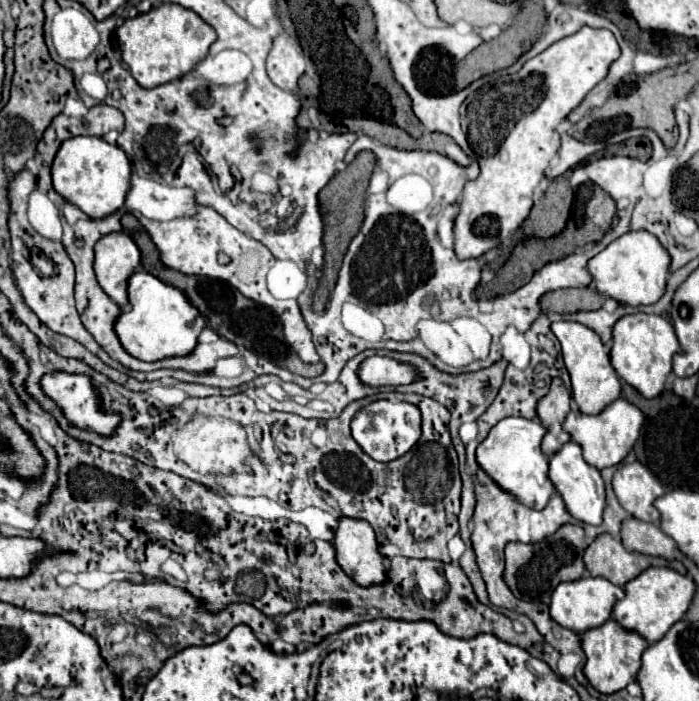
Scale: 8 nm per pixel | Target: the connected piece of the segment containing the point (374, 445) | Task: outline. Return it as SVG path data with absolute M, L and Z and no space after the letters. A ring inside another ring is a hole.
M375 400L369 406L361 408L351 420L351 436L361 446L365 454L369 454L377 462L391 462L405 452L421 436L421 414L419 408L409 402L389 402L389 400Z

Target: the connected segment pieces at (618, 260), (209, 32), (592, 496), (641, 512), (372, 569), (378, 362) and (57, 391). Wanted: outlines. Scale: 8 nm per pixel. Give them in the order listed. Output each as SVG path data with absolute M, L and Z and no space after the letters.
M627 232L613 240L603 252L593 256L587 262L587 272L593 278L595 290L603 296L615 298L619 304L639 306L639 304L655 304L665 292L665 280L669 274L669 254L659 244L659 240L645 232Z
M161 4L159 8L129 18L113 36L113 44L121 52L121 60L131 70L135 82L143 88L155 88L181 78L209 54L209 46L215 40L215 30L195 12L185 10L179 4Z
M567 442L559 452L555 452L549 460L549 472L547 472L549 480L553 482L555 490L559 492L559 496L565 502L567 512L585 524L601 524L603 520L603 508L605 508L605 486L603 486L603 478L599 474L597 468L589 466L583 456L581 456L581 446L575 442Z
M641 462L623 464L613 476L613 490L619 498L619 504L635 518L643 522L657 524L661 514L653 502L665 494L661 482L649 472Z
M341 518L339 528L335 530L333 546L337 550L339 566L359 586L367 588L369 584L383 584L387 580L387 566L385 566L383 554L379 552L379 542L377 542L377 536L375 536L369 522L353 520L353 518Z
M389 356L367 358L359 368L359 378L363 384L371 386L399 386L421 380L419 372L411 364L393 360Z
M57 370L57 372L43 374L39 384L41 384L45 396L57 402L57 406L63 410L65 418L73 426L97 432L101 436L113 436L113 432L117 430L117 424L121 422L121 416L117 416L117 412L103 412L103 408L101 408L101 394L95 388L95 384L91 382L91 376L87 376L87 374L71 374L71 372Z

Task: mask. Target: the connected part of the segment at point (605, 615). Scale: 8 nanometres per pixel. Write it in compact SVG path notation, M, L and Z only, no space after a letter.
M585 576L573 582L561 582L553 594L551 594L551 606L549 606L549 614L553 618L553 622L561 624L563 628L569 628L573 632L585 632L591 628L601 626L603 622L609 620L611 610L615 606L617 600L621 600L621 596L625 596L621 586L611 584L605 578L593 578L593 576Z

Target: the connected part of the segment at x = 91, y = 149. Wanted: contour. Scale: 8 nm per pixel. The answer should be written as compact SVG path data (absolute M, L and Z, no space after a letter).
M75 136L61 144L51 166L53 188L71 204L81 208L89 218L99 220L119 210L125 202L131 180L131 162L119 146L107 144L97 136Z

